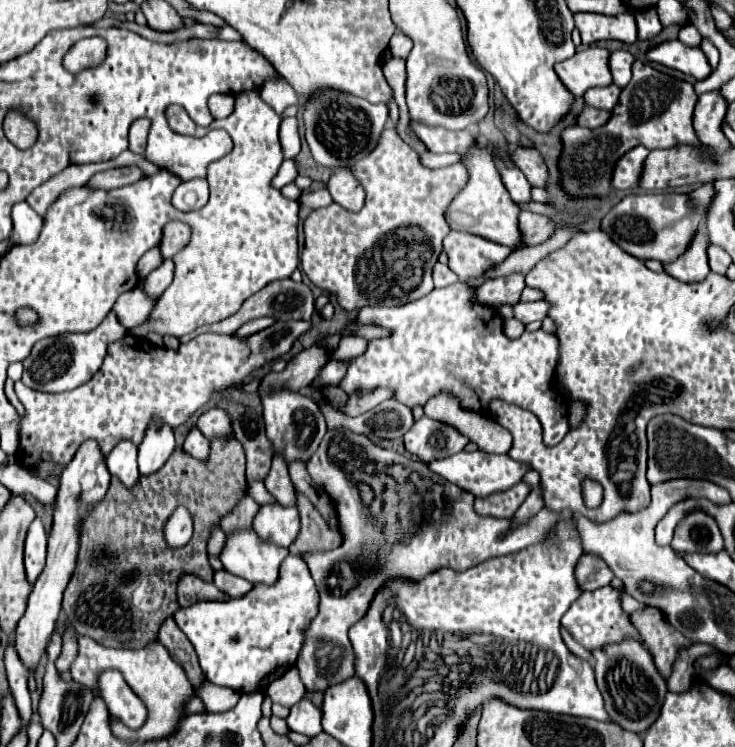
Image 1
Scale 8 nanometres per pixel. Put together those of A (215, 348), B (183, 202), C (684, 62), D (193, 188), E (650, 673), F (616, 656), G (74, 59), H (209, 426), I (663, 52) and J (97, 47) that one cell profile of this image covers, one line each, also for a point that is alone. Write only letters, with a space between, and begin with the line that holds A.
A
B D
C I
E F
G J
H

